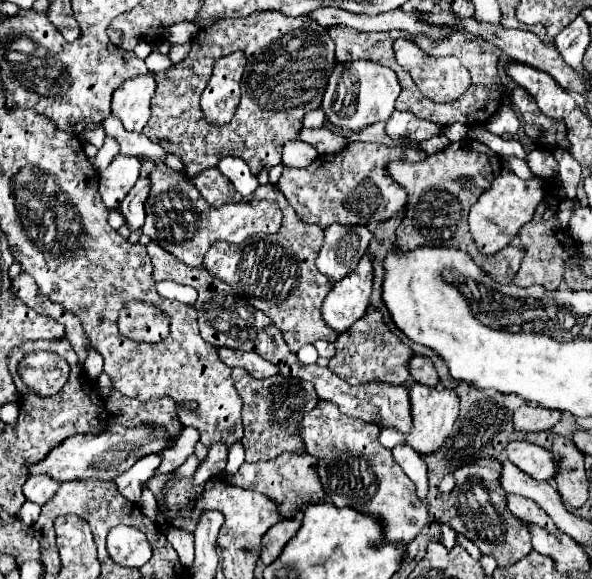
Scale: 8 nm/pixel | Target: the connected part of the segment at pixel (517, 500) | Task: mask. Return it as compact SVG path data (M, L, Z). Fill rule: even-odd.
M508 495L508 509L522 521L536 521L536 525L544 525L544 529L552 531L556 529L556 525L552 523L552 519L544 513L544 509L540 509L532 499L522 497L522 495Z

